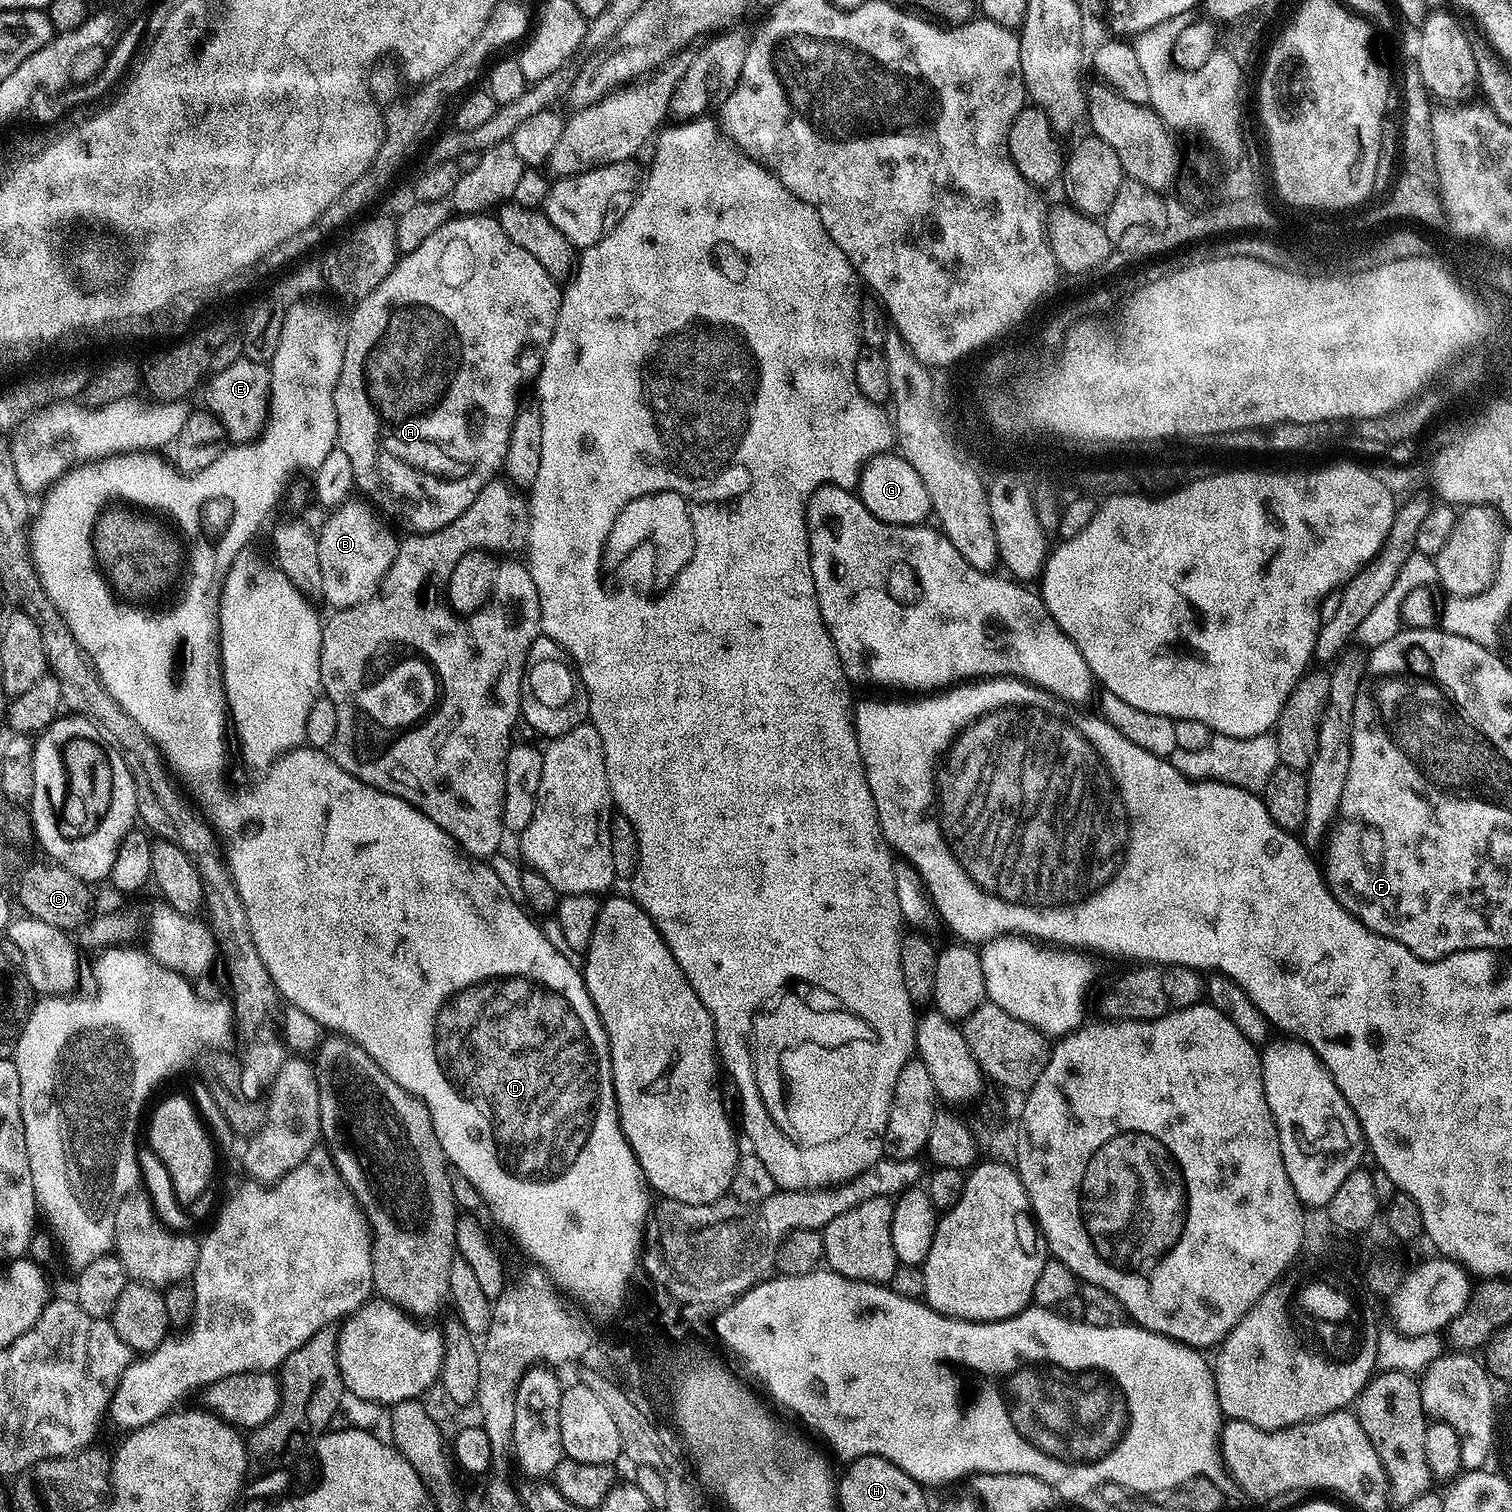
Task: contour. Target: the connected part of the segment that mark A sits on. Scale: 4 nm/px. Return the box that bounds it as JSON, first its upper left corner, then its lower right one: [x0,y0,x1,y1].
[332,214,562,534]

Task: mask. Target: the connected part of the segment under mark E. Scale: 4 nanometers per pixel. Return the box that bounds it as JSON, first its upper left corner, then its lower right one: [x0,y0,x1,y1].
[207,358,272,445]

